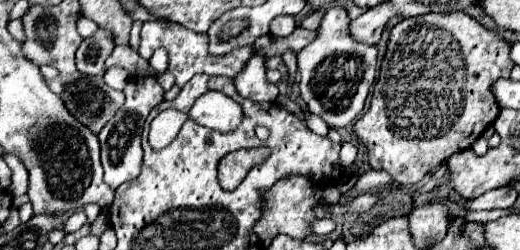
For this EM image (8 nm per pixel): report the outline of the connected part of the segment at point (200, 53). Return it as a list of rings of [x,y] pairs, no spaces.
[[[156,18],[156,20],[148,20],[144,22],[142,26],[142,42],[140,42],[140,50],[138,54],[142,58],[150,58],[152,52],[156,48],[166,48],[168,50],[168,56],[170,56],[170,64],[168,64],[168,70],[176,76],[176,84],[178,86],[184,86],[194,74],[198,72],[204,72],[204,74],[222,74],[222,76],[238,76],[238,72],[246,66],[246,62],[252,58],[254,50],[250,46],[242,46],[242,48],[236,48],[232,50],[230,54],[226,56],[214,56],[208,52],[208,34],[196,34],[188,28],[184,28],[182,24],[178,22],[172,22],[168,18]]]

